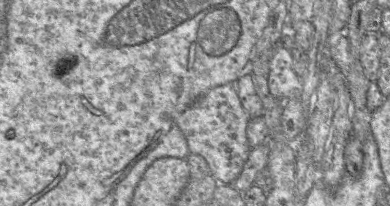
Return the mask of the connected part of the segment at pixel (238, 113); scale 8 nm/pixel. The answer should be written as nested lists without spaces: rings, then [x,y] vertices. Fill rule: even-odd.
[[[224,84],[208,90],[182,112],[174,124],[184,134],[189,152],[202,156],[219,184],[232,184],[240,175],[251,152],[247,126],[251,120],[239,98],[236,84]]]

